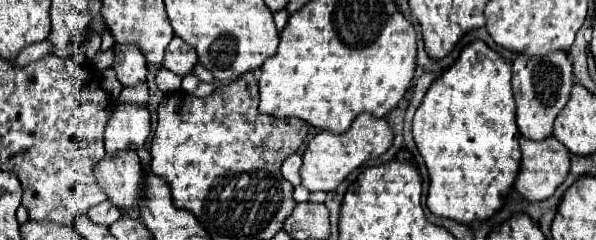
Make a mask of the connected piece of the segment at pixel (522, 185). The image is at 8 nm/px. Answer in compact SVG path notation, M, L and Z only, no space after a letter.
M549 136L545 140L521 138L519 148L521 148L521 166L519 166L519 174L515 178L517 192L523 198L531 200L531 202L547 200L549 196L553 196L557 186L567 178L567 172L569 172L569 150L555 136Z

